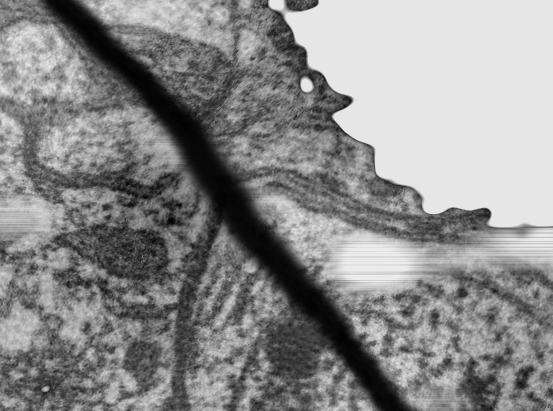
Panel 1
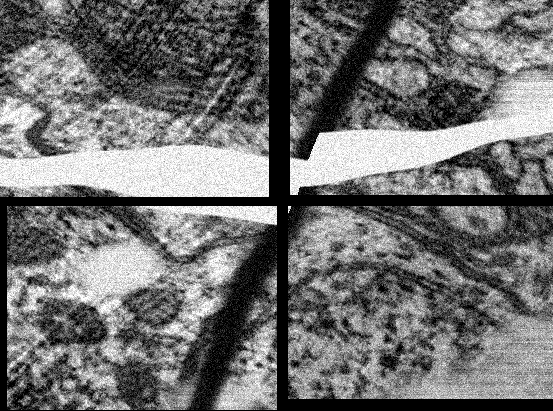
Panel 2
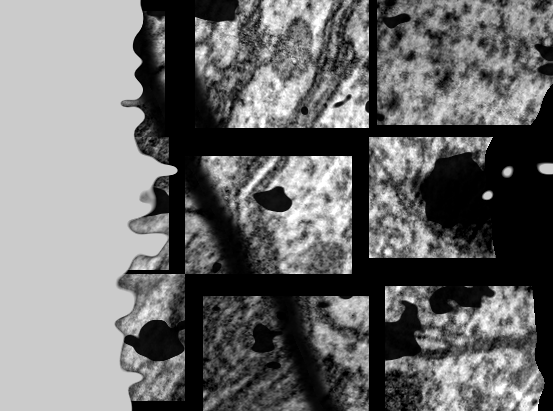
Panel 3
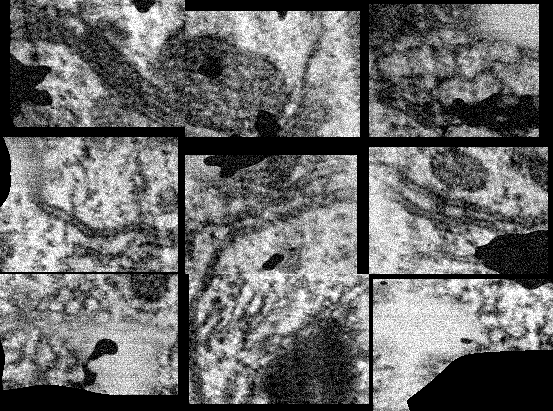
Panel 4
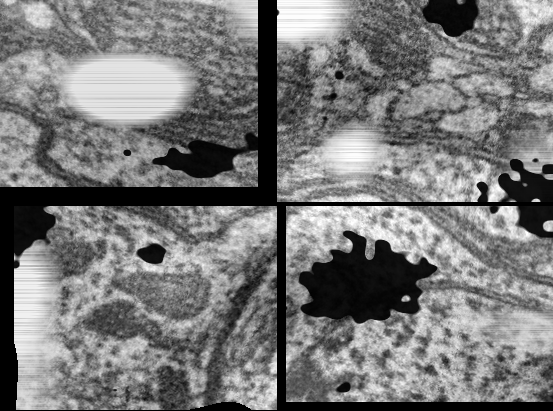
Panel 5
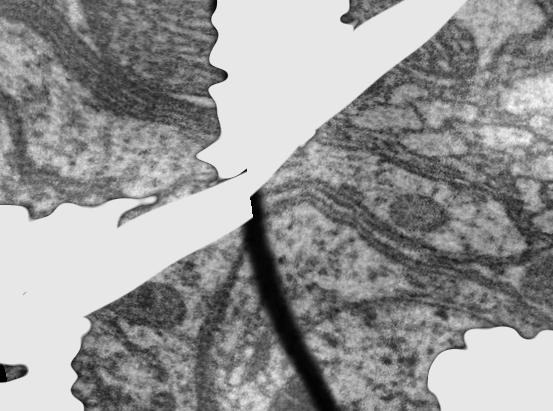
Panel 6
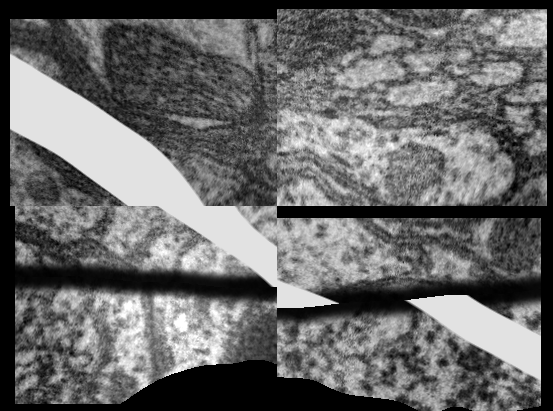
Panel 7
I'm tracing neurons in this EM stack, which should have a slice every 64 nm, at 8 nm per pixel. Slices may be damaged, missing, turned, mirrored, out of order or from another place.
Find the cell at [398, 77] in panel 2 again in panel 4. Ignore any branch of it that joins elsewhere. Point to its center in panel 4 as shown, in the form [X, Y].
[486, 89]

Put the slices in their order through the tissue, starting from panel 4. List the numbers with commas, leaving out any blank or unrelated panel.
4, 3, 7, 6, 1, 5, 2

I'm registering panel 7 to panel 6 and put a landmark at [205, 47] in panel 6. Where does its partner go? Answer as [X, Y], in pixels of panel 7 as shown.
[179, 68]

